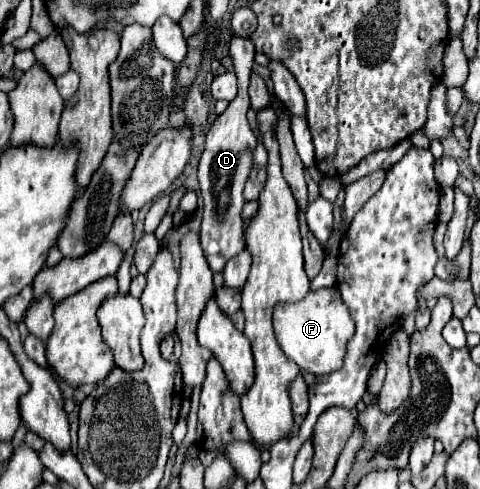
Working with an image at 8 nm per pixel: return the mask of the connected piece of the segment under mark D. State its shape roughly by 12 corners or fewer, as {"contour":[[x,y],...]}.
{"contour":[[234,36],[238,96],[210,126],[198,164],[200,242],[210,270],[244,250],[250,38]]}

